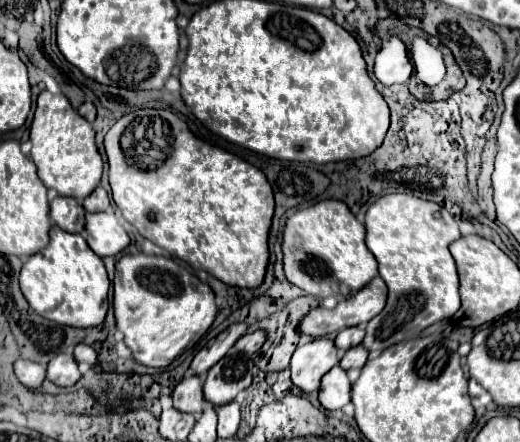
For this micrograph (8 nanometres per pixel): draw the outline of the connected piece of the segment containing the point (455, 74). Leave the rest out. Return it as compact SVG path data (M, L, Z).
M417 31L417 33L423 35L423 37L427 37L437 49L441 49L443 59L445 59L445 65L447 65L447 77L445 77L445 81L443 81L439 87L431 87L431 89L429 89L429 99L447 99L447 97L451 97L451 93L461 91L461 89L465 87L465 79L463 79L463 73L461 73L459 65L457 65L455 59L453 59L451 51L449 51L439 39L435 39L435 37L431 37L431 35L425 35L425 33L421 33L421 31Z

